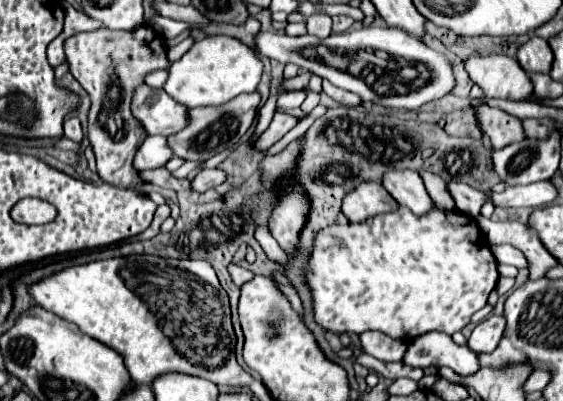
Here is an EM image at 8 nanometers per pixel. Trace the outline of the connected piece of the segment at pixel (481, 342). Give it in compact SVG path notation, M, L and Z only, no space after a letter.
M490 315L486 321L478 323L468 339L468 347L474 353L490 353L498 347L498 341L506 329L504 315Z

